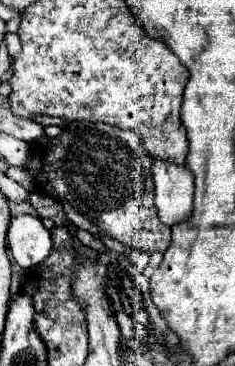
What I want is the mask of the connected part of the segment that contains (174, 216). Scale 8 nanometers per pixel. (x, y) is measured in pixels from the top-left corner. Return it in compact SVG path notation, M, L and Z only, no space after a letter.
M153 159L155 207L161 223L175 225L193 209L193 175L169 159Z

